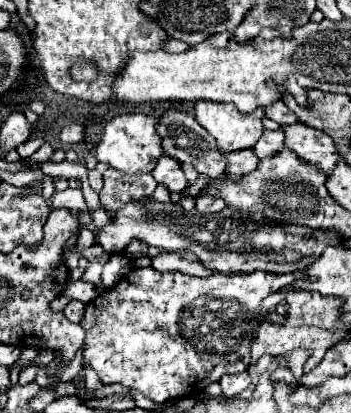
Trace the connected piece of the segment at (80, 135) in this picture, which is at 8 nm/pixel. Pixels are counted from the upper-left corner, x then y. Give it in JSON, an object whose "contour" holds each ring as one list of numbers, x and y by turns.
{"contour":[[72,123,68,127,62,127,62,131,60,131,62,145,72,145,72,143,78,143,82,139,84,139,84,129,78,123]]}

